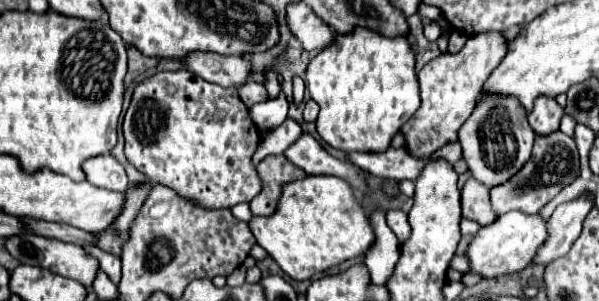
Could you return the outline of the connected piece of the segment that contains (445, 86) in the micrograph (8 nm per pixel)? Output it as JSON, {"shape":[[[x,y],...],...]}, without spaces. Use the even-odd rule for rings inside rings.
{"shape":[[[499,32],[475,34],[467,38],[461,52],[445,52],[419,70],[417,78],[421,84],[421,108],[411,116],[411,122],[405,122],[401,128],[405,150],[413,158],[427,160],[433,152],[457,140],[457,132],[473,112],[475,98],[481,92],[483,82],[487,82],[487,74],[491,74],[491,70],[495,70],[495,66],[499,66],[503,60],[503,54],[507,54],[507,42],[509,40]]]}

